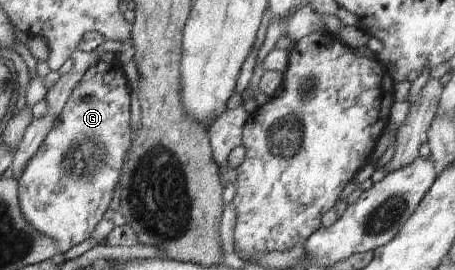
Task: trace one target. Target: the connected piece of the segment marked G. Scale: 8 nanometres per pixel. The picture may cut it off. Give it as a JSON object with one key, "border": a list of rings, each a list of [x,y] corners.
{"border":[[[116,59],[109,61],[108,63],[100,62],[98,65],[93,65],[93,67],[89,67],[87,72],[81,77],[81,81],[75,85],[69,100],[66,102],[66,105],[63,107],[61,114],[55,119],[55,123],[53,123],[53,127],[51,127],[51,131],[45,137],[45,141],[41,143],[41,147],[39,147],[39,151],[35,153],[34,157],[29,159],[28,165],[25,165],[25,171],[21,174],[21,177],[17,178],[18,181],[18,201],[19,207],[21,209],[21,213],[31,227],[39,235],[43,235],[43,237],[49,237],[55,245],[57,245],[57,251],[59,253],[65,254],[73,247],[83,243],[90,237],[92,237],[93,231],[99,224],[99,222],[104,219],[103,215],[110,208],[111,200],[113,199],[114,189],[117,183],[120,181],[120,177],[122,175],[122,168],[125,164],[125,157],[129,152],[130,146],[132,145],[132,129],[130,125],[130,102],[131,102],[131,93],[132,89],[130,87],[130,82],[126,77],[126,73],[124,72],[123,65],[119,63]]]}

